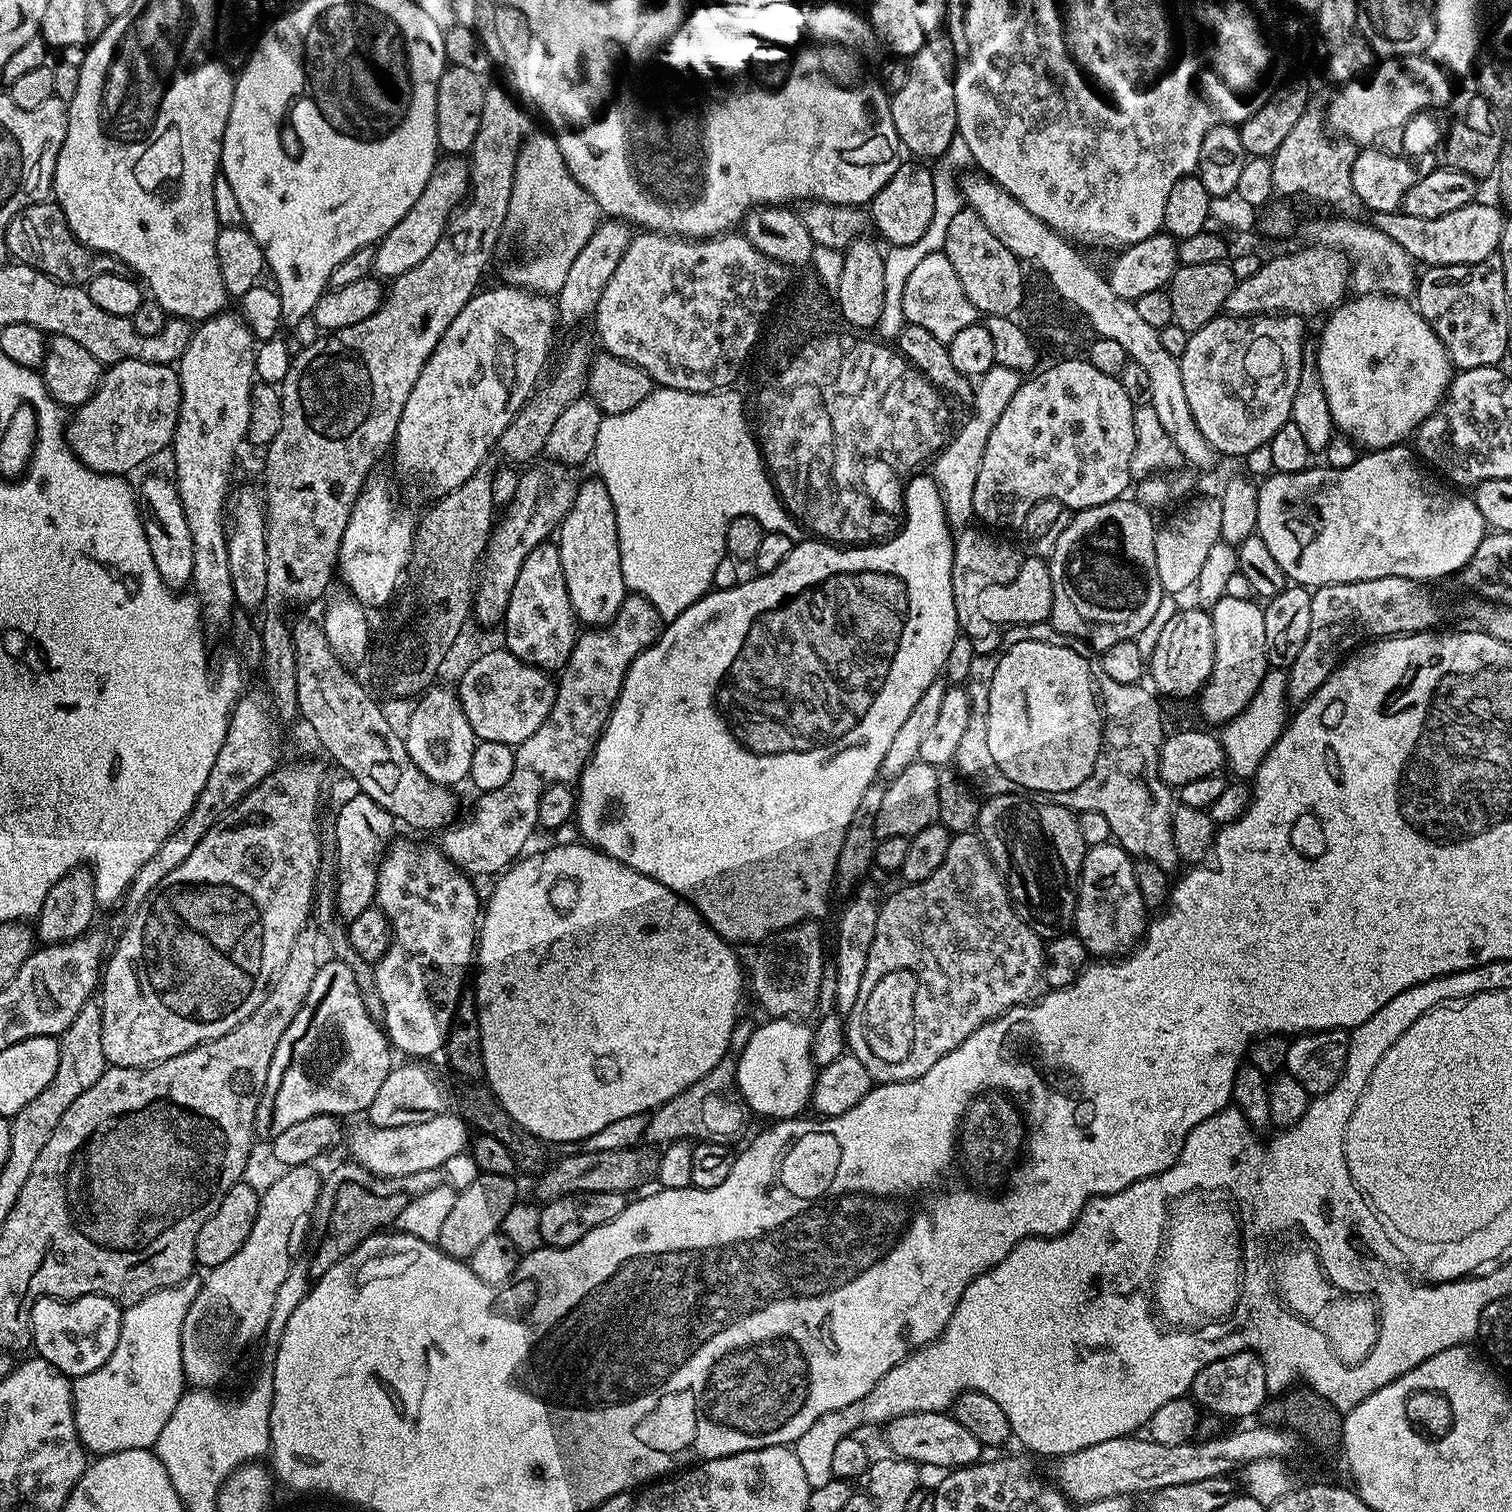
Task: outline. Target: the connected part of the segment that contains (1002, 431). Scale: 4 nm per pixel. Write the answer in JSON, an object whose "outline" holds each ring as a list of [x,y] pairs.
{"outline":[[[1060,358],[1057,361],[1045,372],[1037,371],[1028,378],[1033,380],[1025,379],[1021,383],[986,442],[982,466],[978,466],[978,478],[974,482],[972,515],[989,529],[1023,529],[1026,514],[1030,514],[1040,500],[1056,500],[1073,510],[1102,506],[1121,499],[1127,493],[1124,491],[1128,484],[1133,483],[1130,458],[1134,458],[1136,431],[1134,406],[1130,398],[1126,398],[1126,390],[1122,390],[1117,377],[1094,370],[1087,359]]]}

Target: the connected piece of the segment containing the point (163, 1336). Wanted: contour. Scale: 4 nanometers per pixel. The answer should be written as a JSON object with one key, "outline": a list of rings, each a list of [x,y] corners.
{"outline":[[[193,1274],[180,1284],[159,1288],[136,1304],[123,1309],[122,1330],[114,1354],[106,1358],[98,1370],[72,1380],[72,1409],[80,1443],[97,1457],[109,1456],[122,1450],[151,1449],[162,1434],[162,1426],[174,1414],[174,1406],[184,1397],[186,1377],[182,1366],[182,1322],[200,1289],[201,1277]]]}

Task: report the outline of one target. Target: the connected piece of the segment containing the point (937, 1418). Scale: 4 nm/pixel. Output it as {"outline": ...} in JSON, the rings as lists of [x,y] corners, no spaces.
{"outline":[[[947,1411],[943,1412],[911,1412],[889,1420],[883,1429],[888,1439],[887,1451],[901,1460],[915,1460],[921,1466],[929,1464],[932,1468],[967,1468],[969,1464],[981,1459],[982,1445],[962,1422],[958,1422]]]}

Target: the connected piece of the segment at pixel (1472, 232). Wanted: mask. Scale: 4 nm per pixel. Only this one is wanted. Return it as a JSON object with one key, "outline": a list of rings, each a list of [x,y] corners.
{"outline":[[[1480,203],[1467,204],[1462,206],[1462,210],[1442,214],[1442,218],[1433,220],[1414,218],[1402,210],[1372,212],[1371,227],[1373,229],[1376,227],[1382,235],[1389,236],[1392,244],[1402,246],[1402,250],[1406,250],[1406,254],[1413,261],[1421,260],[1421,265],[1441,268],[1459,264],[1477,264],[1497,255],[1506,223],[1503,211],[1495,203],[1494,205]]]}

